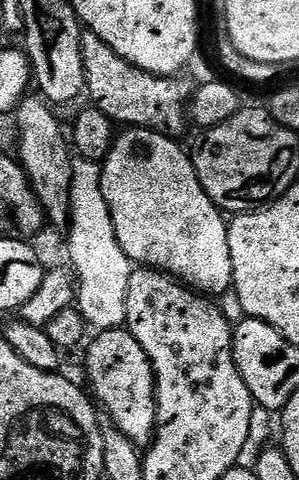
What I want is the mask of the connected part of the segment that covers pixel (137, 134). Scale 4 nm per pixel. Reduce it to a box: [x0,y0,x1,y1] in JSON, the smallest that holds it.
[100,127,232,298]

